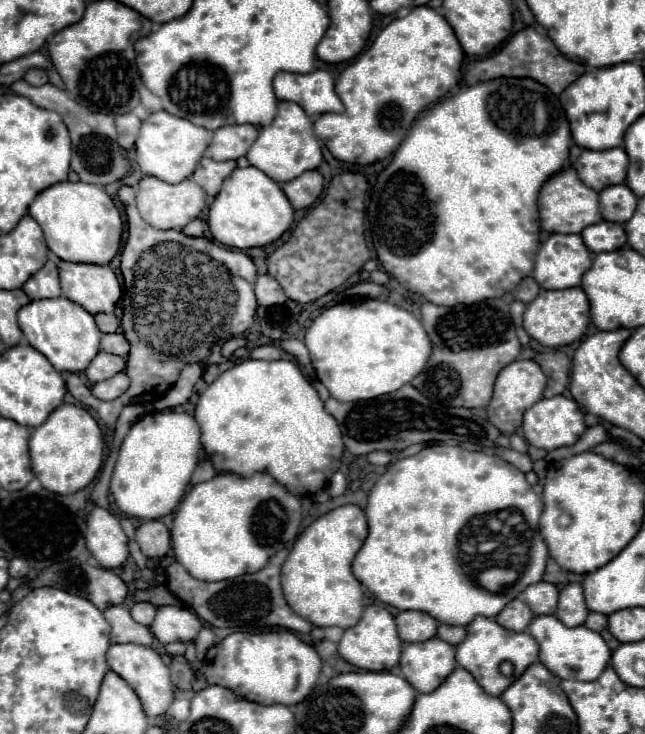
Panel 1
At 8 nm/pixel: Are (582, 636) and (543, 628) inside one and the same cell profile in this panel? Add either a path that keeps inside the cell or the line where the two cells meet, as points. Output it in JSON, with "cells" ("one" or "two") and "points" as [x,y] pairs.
{"cells":"one","points":[[550,626],[541,623]]}

